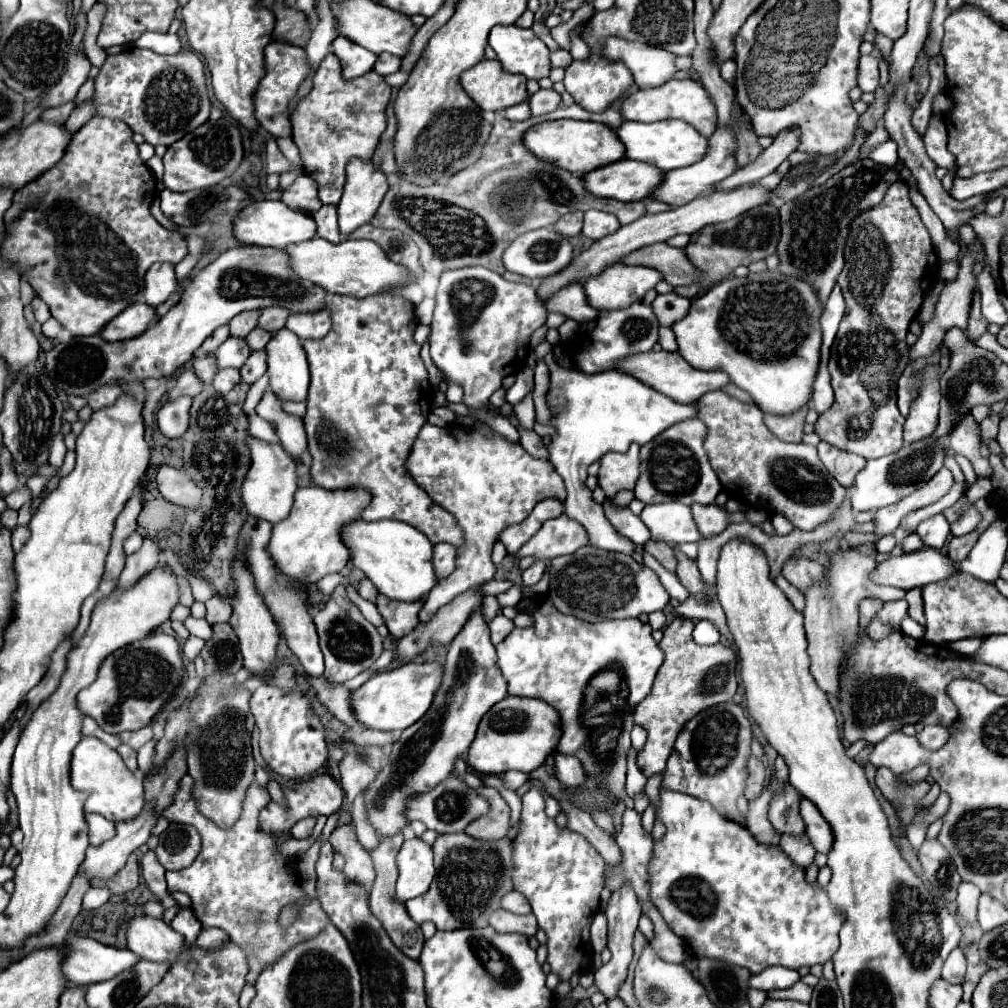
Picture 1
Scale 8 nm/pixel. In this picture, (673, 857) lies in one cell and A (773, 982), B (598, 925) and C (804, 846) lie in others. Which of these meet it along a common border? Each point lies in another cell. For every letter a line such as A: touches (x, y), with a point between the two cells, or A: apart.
A: touches (774, 965)
B: apart
C: touches (790, 858)

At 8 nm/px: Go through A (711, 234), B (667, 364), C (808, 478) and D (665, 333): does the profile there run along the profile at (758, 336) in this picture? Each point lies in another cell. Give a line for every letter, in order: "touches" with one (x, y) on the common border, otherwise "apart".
A: touches (719, 282)
B: touches (703, 369)
C: touches (759, 408)
D: touches (675, 338)

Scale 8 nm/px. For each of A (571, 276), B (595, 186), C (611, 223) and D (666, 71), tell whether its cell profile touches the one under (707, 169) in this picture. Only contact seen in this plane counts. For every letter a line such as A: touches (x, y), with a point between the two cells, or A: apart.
A: touches (693, 199)
B: touches (658, 185)
C: apart
D: apart

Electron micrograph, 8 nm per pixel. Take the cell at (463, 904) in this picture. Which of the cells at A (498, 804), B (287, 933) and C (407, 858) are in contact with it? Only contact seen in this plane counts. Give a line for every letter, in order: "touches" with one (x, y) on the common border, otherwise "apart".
A: touches (483, 839)
B: apart
C: touches (427, 888)

